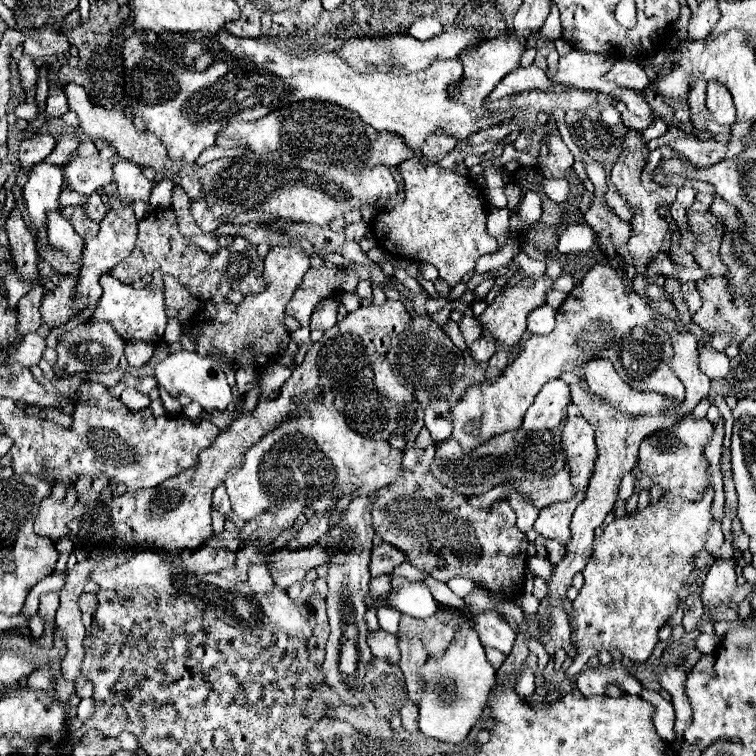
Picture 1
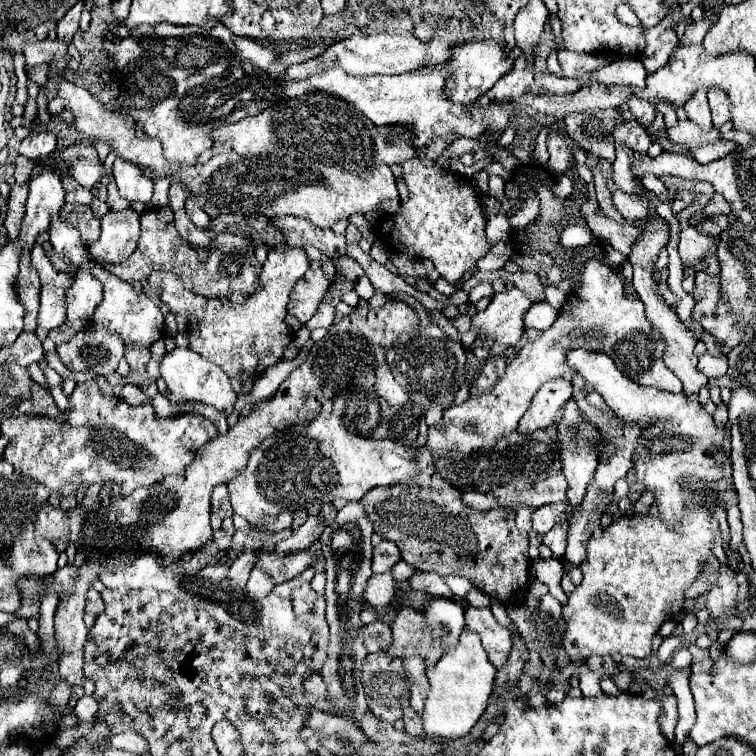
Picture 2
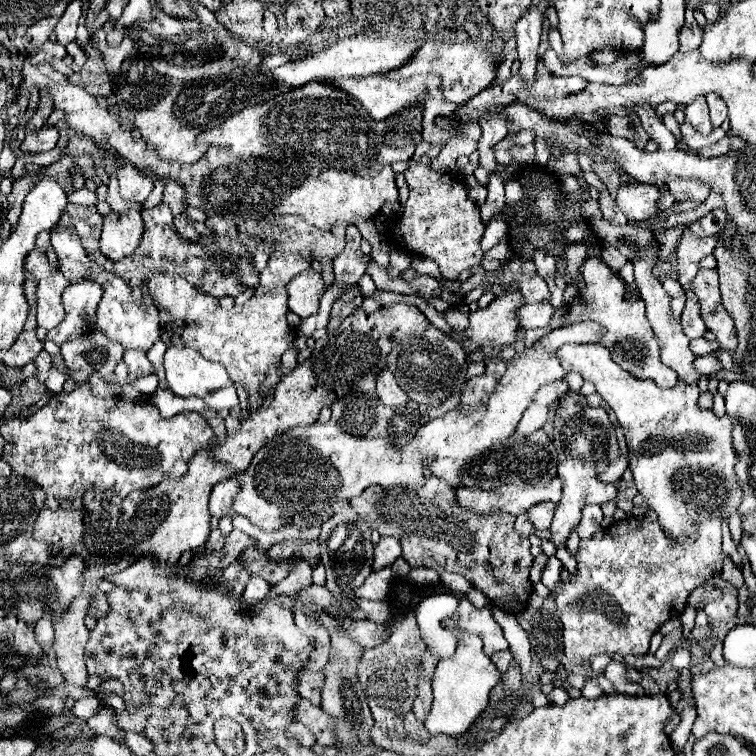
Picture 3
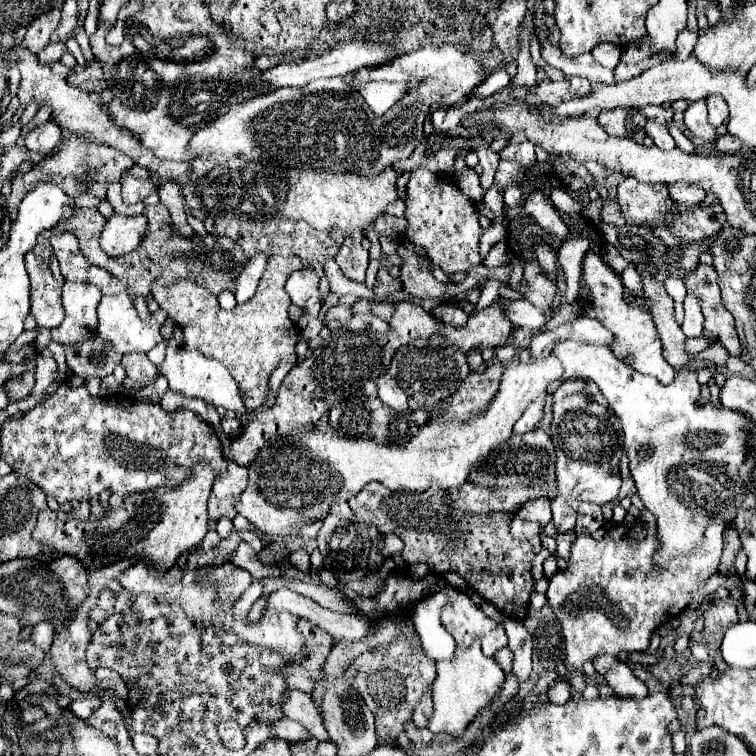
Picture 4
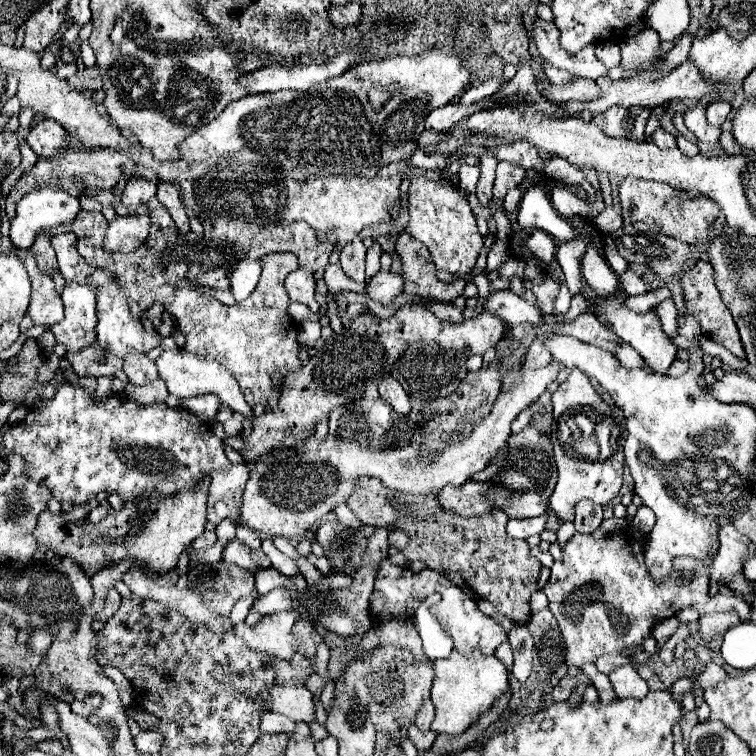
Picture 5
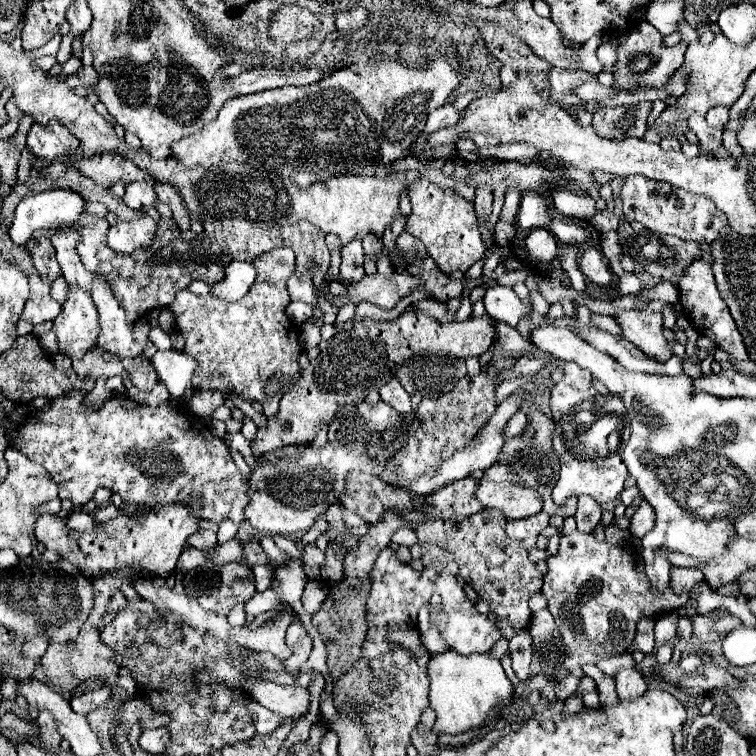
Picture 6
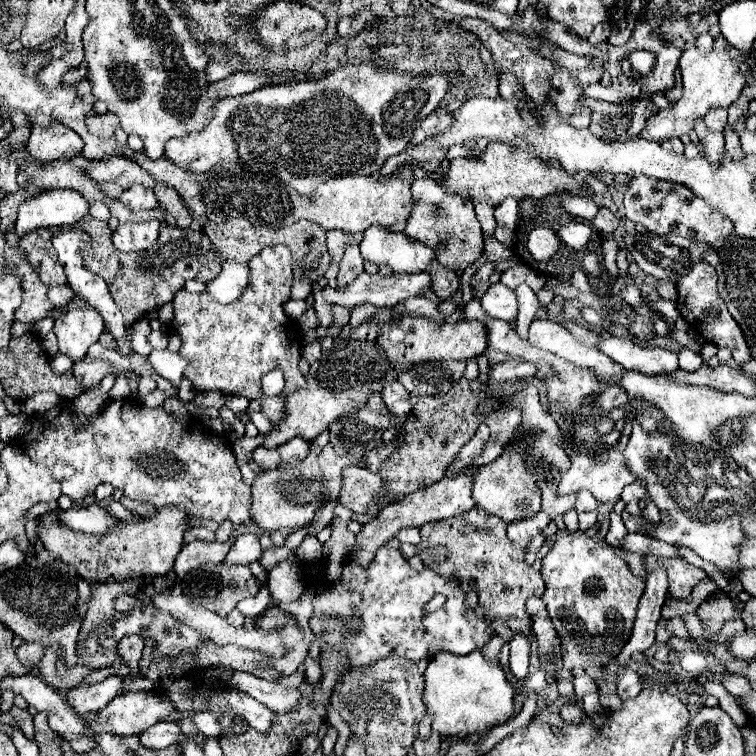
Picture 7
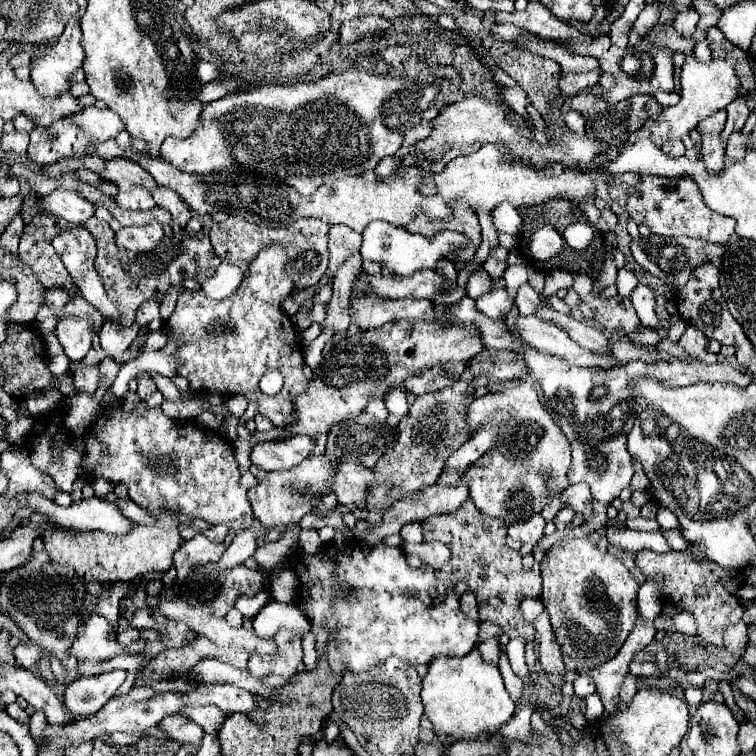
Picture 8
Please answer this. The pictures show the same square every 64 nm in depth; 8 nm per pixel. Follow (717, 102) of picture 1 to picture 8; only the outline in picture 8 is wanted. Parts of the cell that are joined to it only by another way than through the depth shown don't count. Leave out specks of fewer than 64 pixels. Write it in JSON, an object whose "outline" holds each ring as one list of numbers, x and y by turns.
{"outline":[[718,110,716,114,712,114,706,120,702,120,698,124,698,130,706,132,706,134,718,134,718,132,724,130,724,124,726,124,726,110]]}

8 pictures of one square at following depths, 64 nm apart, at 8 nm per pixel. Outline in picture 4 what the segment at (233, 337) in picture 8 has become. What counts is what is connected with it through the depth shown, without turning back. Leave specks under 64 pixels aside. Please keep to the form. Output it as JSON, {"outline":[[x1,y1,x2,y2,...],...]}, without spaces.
{"outline":[[270,256,256,294,246,304,236,304,232,310,220,308,214,294,190,280,178,280,172,286,160,286,154,290,160,308,182,328,184,346,226,364,234,380,240,384,248,410,256,410,268,400,268,378,280,362,298,363,296,344,299,330,288,318,290,298,284,292,284,282,294,270,302,268,298,256]]}

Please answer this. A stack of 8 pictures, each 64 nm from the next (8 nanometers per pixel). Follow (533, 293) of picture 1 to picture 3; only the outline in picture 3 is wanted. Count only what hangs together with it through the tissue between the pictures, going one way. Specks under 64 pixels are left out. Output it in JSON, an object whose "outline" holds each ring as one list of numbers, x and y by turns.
{"outline":[[508,292,506,296,494,298,492,304,484,310,470,314,470,326,464,332,452,332,452,338,464,348,464,352,476,352,486,344,510,346,518,336,516,310,522,306,520,292]]}

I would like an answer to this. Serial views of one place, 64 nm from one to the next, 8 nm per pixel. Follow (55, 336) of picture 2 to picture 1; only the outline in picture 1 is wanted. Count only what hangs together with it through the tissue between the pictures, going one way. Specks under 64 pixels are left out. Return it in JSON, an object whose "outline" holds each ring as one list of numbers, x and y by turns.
{"outline":[[124,206,120,210,110,210,100,222,100,232,92,240,86,240,84,254,82,254,82,270,78,276,78,284,74,288,74,302,80,306,80,312,94,306,100,300,102,286,98,278,110,272,110,268,114,268,118,262,122,262,124,258,132,254,134,244,136,244,136,234,138,234,138,220,132,208]]}

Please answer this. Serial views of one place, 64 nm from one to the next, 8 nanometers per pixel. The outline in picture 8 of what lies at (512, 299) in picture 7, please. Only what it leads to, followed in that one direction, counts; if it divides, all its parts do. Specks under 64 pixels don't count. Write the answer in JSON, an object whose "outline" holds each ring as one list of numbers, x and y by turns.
{"outline":[[490,290,488,294,476,298,476,308,488,318,502,318,510,312,514,300,506,290]]}

